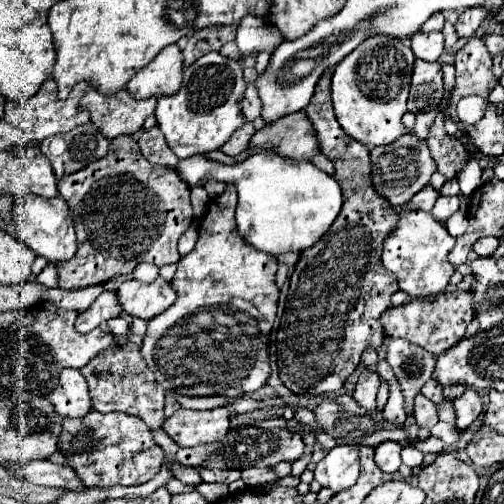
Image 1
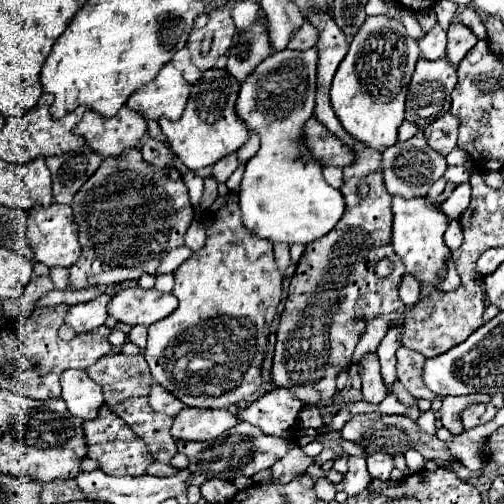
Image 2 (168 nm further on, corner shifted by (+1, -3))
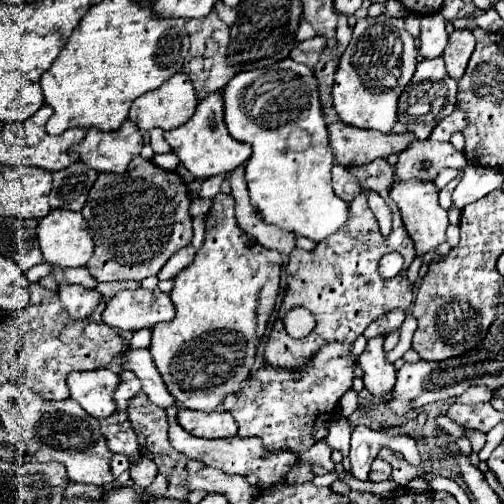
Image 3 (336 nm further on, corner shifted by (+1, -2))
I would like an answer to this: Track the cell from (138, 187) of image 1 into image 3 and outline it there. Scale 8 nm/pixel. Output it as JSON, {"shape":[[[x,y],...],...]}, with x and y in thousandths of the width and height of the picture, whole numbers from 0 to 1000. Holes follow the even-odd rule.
{"shape":[[[300,319],[244,347],[196,347],[177,383],[165,431],[188,478],[188,502],[173,534],[192,558],[284,558],[312,546],[335,510],[379,482],[371,367],[347,339],[327,339]]]}

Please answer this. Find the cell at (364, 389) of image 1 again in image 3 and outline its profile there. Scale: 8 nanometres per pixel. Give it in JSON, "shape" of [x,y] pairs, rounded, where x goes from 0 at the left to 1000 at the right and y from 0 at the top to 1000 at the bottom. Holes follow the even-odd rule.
{"shape":[[[748,665],[728,677],[724,696],[712,708],[712,728],[724,736],[724,772],[744,788],[760,788],[784,764],[784,728],[764,712],[760,696],[764,665]]]}

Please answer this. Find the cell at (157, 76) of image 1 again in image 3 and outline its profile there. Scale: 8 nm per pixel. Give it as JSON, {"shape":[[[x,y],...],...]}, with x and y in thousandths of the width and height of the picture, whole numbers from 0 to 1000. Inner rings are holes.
{"shape":[[[355,145],[355,149],[343,149],[339,161],[323,165],[323,173],[308,177],[308,181],[296,181],[292,188],[276,192],[264,208],[260,208],[260,220],[256,220],[256,240],[264,240],[276,256],[288,256],[288,260],[300,260],[308,252],[323,256],[323,260],[335,260],[335,256],[351,256],[359,252],[363,244],[371,244],[387,216],[391,216],[391,188],[387,188],[387,177],[383,177],[383,165],[375,157],[375,149],[367,145]]]}

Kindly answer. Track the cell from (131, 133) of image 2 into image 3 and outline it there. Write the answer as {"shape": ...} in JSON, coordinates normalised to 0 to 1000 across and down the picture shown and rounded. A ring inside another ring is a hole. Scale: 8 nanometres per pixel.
{"shape":[[[252,236],[236,260],[204,264],[177,256],[169,276],[149,292],[157,315],[192,343],[248,343],[264,308],[280,304],[284,276],[276,252]]]}

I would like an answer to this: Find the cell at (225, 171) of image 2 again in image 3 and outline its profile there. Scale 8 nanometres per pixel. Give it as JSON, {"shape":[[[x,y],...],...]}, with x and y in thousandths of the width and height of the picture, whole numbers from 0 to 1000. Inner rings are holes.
{"shape":[[[431,347],[427,355],[407,355],[399,363],[399,375],[395,375],[395,391],[399,395],[423,395],[431,383],[435,383],[435,367],[442,363],[446,347]]]}

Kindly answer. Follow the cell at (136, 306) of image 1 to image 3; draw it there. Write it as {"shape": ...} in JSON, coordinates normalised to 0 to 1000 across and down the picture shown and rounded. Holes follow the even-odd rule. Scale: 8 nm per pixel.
{"shape":[[[315,573],[292,577],[236,577],[212,597],[204,617],[204,641],[240,657],[304,653],[319,637],[339,637],[347,629],[343,597],[331,581]]]}

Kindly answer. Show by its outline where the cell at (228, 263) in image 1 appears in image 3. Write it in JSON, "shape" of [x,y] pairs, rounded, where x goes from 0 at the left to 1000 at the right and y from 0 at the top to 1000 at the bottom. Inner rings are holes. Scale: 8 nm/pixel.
{"shape":[[[435,383],[411,423],[403,490],[391,498],[387,518],[347,550],[339,593],[351,613],[351,629],[335,641],[304,649],[304,673],[296,688],[335,780],[359,808],[387,815],[435,812],[442,784],[470,776],[474,764],[494,748],[510,685],[546,613],[546,593],[554,581],[554,542],[558,506],[550,498],[518,490],[498,466],[482,462],[466,438],[462,387]]]}

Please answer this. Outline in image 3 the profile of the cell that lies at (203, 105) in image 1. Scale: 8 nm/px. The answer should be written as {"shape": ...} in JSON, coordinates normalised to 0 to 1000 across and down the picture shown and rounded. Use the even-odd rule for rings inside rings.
{"shape":[[[438,181],[407,192],[395,204],[395,212],[375,244],[367,244],[363,252],[327,260],[327,276],[339,288],[343,304],[355,312],[355,319],[371,331],[371,339],[387,355],[415,355],[415,351],[427,351],[438,343],[458,343],[474,327],[490,323],[490,315],[498,312],[498,292],[490,292],[490,284],[466,284],[466,276],[458,276],[458,268],[450,268],[450,252],[442,244]]]}

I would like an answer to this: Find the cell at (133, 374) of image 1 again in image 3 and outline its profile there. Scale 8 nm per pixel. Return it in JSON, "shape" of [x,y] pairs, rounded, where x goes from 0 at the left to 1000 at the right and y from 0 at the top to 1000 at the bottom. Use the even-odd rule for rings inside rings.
{"shape":[[[276,780],[268,792],[260,792],[260,804],[256,804],[256,831],[264,839],[264,851],[272,859],[272,871],[276,871],[276,883],[280,883],[280,903],[292,907],[292,911],[304,911],[304,919],[312,923],[315,938],[308,946],[308,954],[284,970],[284,990],[292,994],[296,986],[312,986],[312,990],[351,990],[351,994],[371,994],[375,986],[375,970],[371,970],[371,907],[359,903],[355,895],[347,895],[339,883],[335,883],[335,871],[331,871],[331,823],[319,808],[308,808],[288,780]]]}

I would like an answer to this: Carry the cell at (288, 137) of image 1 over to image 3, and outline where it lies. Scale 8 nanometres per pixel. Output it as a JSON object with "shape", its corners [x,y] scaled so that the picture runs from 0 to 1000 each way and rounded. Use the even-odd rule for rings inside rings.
{"shape":[[[677,240],[653,248],[653,272],[669,323],[685,331],[724,327],[748,312],[796,304],[823,280],[819,264],[752,264],[732,256],[704,256]]]}

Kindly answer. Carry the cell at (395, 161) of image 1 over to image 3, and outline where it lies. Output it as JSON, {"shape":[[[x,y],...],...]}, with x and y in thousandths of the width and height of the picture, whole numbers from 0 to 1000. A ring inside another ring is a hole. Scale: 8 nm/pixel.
{"shape":[[[823,280],[808,300],[792,304],[792,323],[784,331],[788,355],[863,355],[863,347],[883,335],[919,335],[927,315],[919,300],[907,300],[895,284],[871,280]]]}

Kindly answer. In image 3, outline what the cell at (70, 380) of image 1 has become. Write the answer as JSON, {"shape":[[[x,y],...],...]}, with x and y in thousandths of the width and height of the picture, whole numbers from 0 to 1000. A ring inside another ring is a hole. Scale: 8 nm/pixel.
{"shape":[[[220,732],[149,736],[133,748],[141,792],[149,792],[188,831],[208,831],[232,815],[224,780],[236,756],[236,744]]]}

